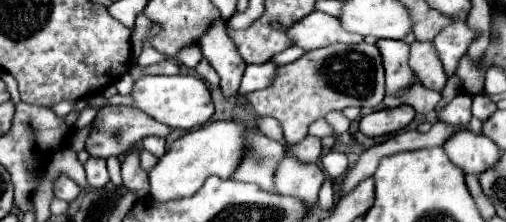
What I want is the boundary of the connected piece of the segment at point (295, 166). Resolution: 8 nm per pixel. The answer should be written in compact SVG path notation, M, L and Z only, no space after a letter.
M284 152L284 158L280 160L280 166L276 168L274 186L278 194L296 196L308 206L314 206L318 202L318 190L324 178L326 178L324 172L316 164L296 162L292 154Z

